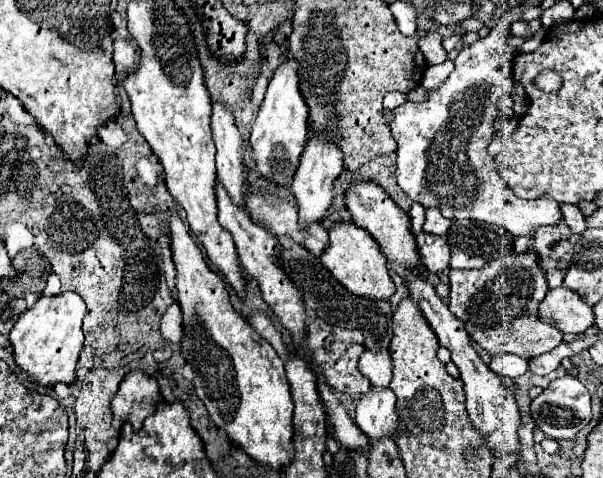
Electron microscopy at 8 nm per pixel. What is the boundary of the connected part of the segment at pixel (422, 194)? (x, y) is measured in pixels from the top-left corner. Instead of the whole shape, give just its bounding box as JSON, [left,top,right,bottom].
[390,27,562,235]

